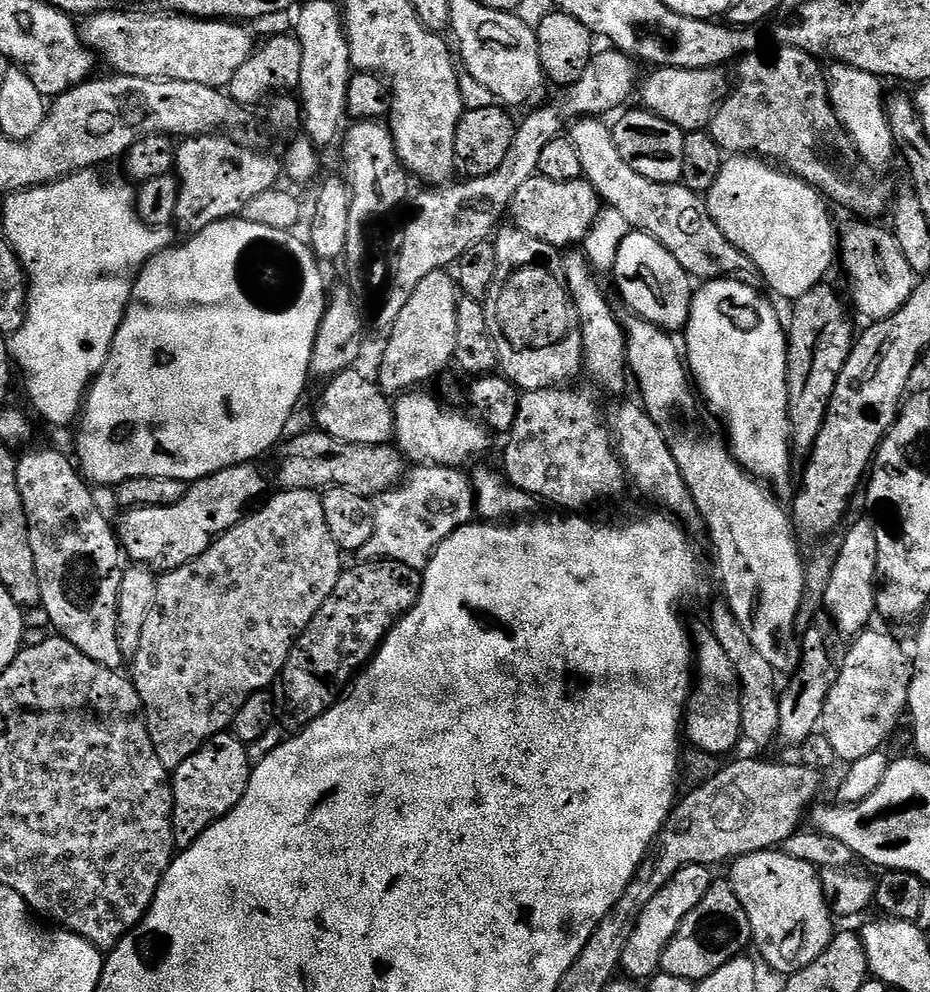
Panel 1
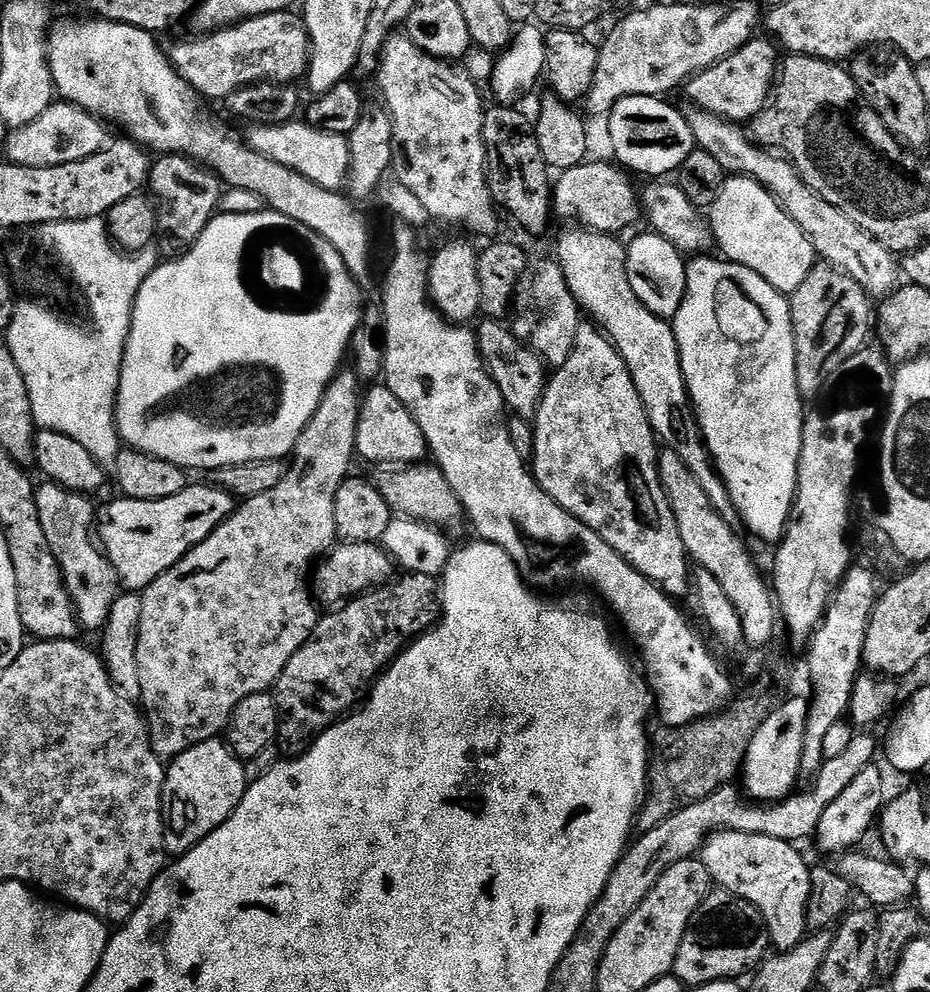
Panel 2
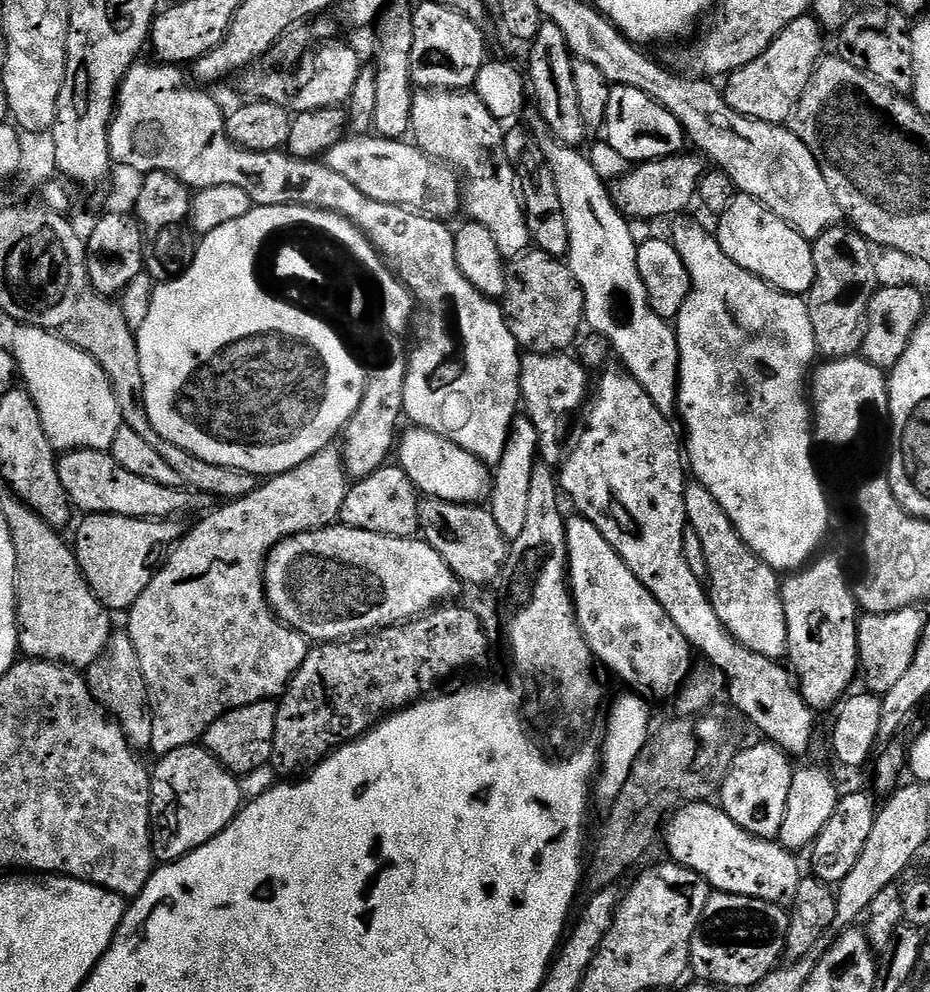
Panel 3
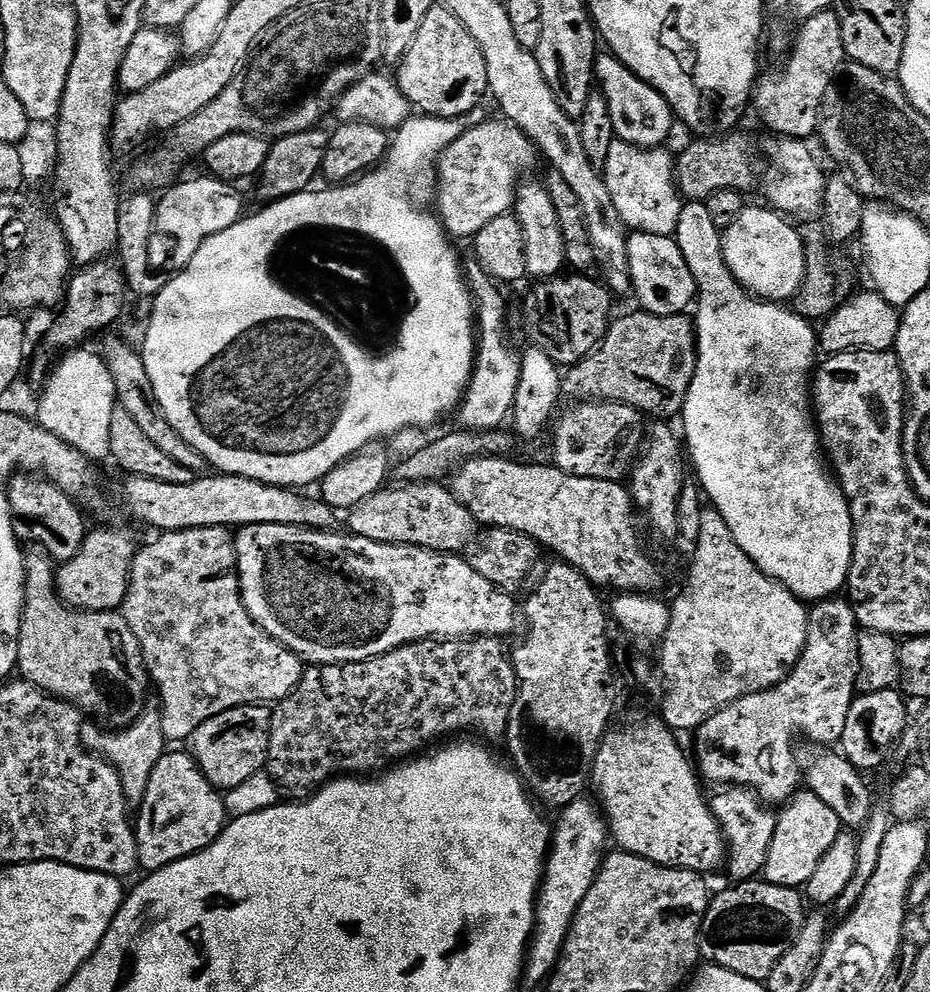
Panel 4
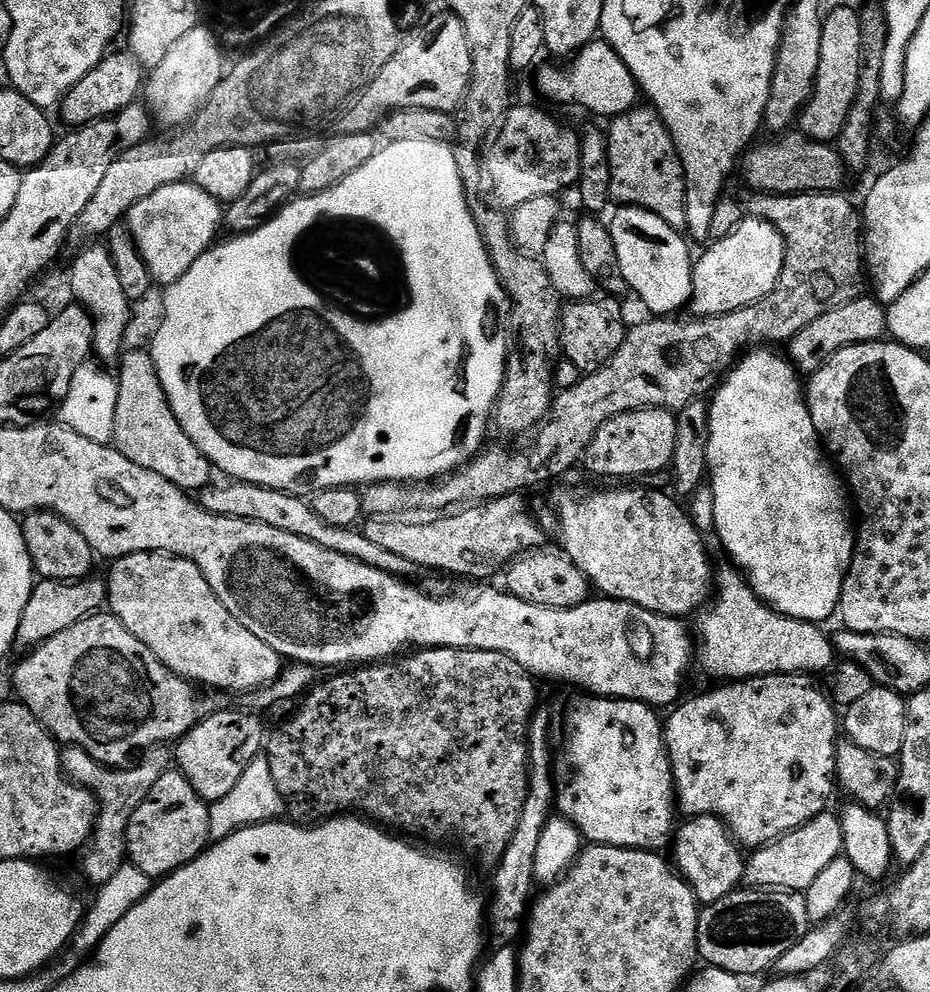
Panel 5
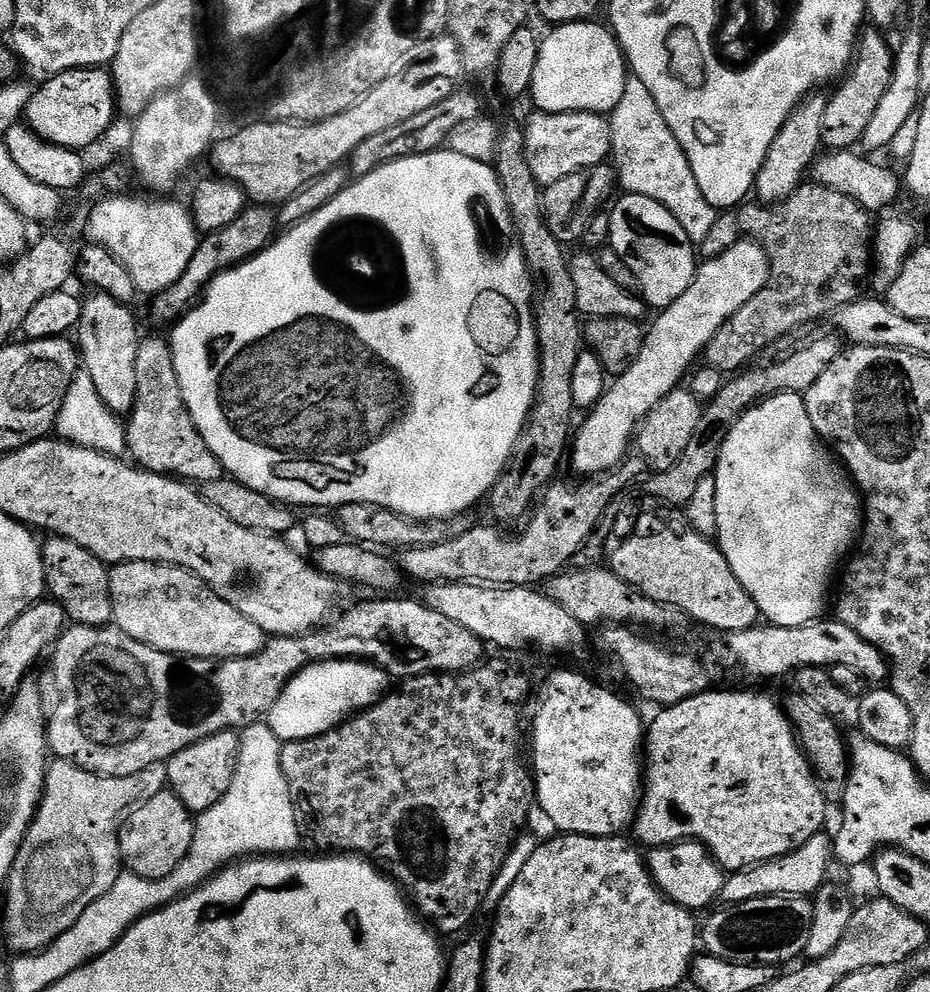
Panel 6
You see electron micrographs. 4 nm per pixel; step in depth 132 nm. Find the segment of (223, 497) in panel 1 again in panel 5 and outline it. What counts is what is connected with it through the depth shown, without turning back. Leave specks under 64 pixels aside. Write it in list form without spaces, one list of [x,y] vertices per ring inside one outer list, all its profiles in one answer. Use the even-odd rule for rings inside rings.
[[[41,579],[32,589],[32,597],[30,602],[26,602],[26,610],[22,610],[22,622],[18,622],[15,647],[31,650],[42,641],[54,638],[54,634],[62,634],[62,630],[70,630],[70,626],[82,622],[87,616],[97,615],[105,607],[108,586],[103,579],[96,579]]]

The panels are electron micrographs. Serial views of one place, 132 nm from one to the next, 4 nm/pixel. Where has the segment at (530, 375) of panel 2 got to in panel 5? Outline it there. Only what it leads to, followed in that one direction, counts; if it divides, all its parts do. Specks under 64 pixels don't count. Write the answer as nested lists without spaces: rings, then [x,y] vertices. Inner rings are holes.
[[[639,408],[618,414],[603,424],[584,452],[582,464],[596,476],[652,476],[671,465],[674,442],[678,442],[675,411]]]

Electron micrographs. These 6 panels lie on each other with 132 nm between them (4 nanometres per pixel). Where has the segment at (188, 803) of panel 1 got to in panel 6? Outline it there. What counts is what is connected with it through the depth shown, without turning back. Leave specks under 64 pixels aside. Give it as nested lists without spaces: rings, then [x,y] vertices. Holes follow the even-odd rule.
[[[170,790],[154,794],[145,804],[137,804],[120,825],[120,858],[123,867],[147,880],[161,880],[186,858],[194,842],[196,822],[193,813],[182,806]]]

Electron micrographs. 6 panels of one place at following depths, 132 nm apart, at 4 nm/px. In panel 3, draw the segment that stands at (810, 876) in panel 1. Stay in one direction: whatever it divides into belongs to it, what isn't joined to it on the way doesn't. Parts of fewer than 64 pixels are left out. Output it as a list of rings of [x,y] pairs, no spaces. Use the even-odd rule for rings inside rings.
[[[712,802],[689,804],[672,813],[662,828],[662,844],[668,847],[671,863],[680,864],[683,868],[694,870],[707,882],[709,889],[738,894],[746,898],[758,898],[762,902],[783,905],[791,901],[792,895],[798,890],[798,882],[802,879],[800,864],[797,857],[783,848],[776,840],[763,840],[752,836],[734,818],[724,813],[724,809]]]

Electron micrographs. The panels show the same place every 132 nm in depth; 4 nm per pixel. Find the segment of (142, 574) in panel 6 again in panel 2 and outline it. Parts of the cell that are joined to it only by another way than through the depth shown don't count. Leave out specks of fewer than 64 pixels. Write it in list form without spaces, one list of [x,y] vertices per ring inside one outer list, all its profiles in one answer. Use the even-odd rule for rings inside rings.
[[[341,370],[337,372],[328,389],[324,391],[324,397],[318,410],[314,410],[312,421],[302,430],[296,443],[295,453],[290,460],[290,467],[285,471],[282,482],[278,482],[278,486],[274,486],[274,490],[266,490],[266,494],[258,494],[258,498],[243,501],[236,511],[222,522],[222,526],[218,526],[218,530],[214,530],[214,534],[210,534],[210,538],[206,538],[198,546],[194,546],[173,568],[166,570],[166,574],[159,576],[150,587],[144,589],[140,596],[142,602],[142,618],[138,630],[140,700],[148,721],[148,737],[152,743],[152,749],[158,753],[161,760],[171,762],[178,754],[190,750],[190,746],[198,746],[198,742],[217,739],[227,729],[228,720],[234,709],[254,694],[275,689],[282,670],[286,670],[286,662],[290,662],[290,658],[294,658],[297,650],[312,639],[312,631],[316,629],[318,619],[318,611],[316,612],[318,604],[310,591],[310,569],[314,562],[332,551],[338,540],[334,522],[334,498],[338,494],[338,486],[342,486],[342,482],[348,479],[353,471],[352,456],[354,460],[357,455],[356,426],[360,417],[361,403],[362,384],[357,379],[355,371]]]

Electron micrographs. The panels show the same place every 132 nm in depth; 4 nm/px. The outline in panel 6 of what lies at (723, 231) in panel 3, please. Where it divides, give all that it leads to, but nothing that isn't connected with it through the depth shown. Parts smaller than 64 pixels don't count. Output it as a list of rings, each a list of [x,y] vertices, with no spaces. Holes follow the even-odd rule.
[[[741,238],[737,244],[730,246],[730,250],[726,250],[726,254],[718,254],[718,258],[713,260],[704,260],[697,267],[696,277],[690,282],[686,294],[682,294],[682,298],[678,298],[678,302],[663,309],[657,315],[660,317],[653,322],[652,328],[650,324],[645,331],[642,354],[638,354],[638,362],[634,362],[634,366],[630,366],[630,370],[626,370],[626,374],[615,377],[607,385],[604,397],[597,402],[595,408],[585,415],[588,417],[585,418],[584,425],[581,428],[579,425],[575,429],[574,439],[570,444],[570,464],[572,460],[572,468],[577,472],[577,477],[601,476],[602,473],[617,468],[626,459],[633,447],[637,427],[654,410],[654,406],[658,406],[658,402],[662,402],[662,398],[669,396],[675,388],[681,387],[682,381],[689,375],[693,365],[697,363],[695,360],[699,356],[701,359],[702,353],[714,338],[714,334],[718,334],[718,330],[722,330],[724,323],[738,310],[742,310],[742,306],[746,306],[746,302],[750,302],[750,298],[754,298],[754,294],[758,294],[758,290],[765,288],[771,274],[772,267],[768,261],[766,250],[751,238]]]

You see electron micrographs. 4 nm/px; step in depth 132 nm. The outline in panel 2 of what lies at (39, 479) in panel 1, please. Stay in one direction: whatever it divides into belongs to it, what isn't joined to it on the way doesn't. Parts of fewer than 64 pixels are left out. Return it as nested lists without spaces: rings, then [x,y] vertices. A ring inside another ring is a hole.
[[[51,482],[41,483],[36,489],[36,505],[38,506],[38,518],[42,521],[42,531],[46,533],[46,542],[50,542],[50,550],[55,554],[56,561],[60,563],[60,573],[64,579],[64,589],[70,594],[72,606],[81,629],[103,629],[108,621],[110,610],[114,606],[118,595],[118,581],[114,566],[104,555],[104,549],[94,539],[94,521],[97,509],[87,495],[82,492],[71,492],[63,488],[61,484]]]

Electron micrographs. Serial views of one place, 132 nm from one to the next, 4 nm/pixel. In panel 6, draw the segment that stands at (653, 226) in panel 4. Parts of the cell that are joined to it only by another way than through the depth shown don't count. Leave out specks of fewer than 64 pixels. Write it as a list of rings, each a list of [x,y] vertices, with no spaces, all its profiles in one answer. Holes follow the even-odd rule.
[[[629,75],[626,90],[622,90],[622,98],[618,106],[610,113],[612,125],[612,154],[618,184],[625,193],[633,196],[654,198],[674,218],[678,218],[678,226],[686,230],[693,245],[700,245],[708,231],[714,227],[718,209],[706,202],[705,195],[698,188],[698,178],[694,178],[694,170],[690,170],[690,162],[678,146],[678,138],[670,134],[670,126],[666,126],[666,118],[662,118],[662,110],[658,110],[658,102],[646,90],[646,82],[637,76]]]

